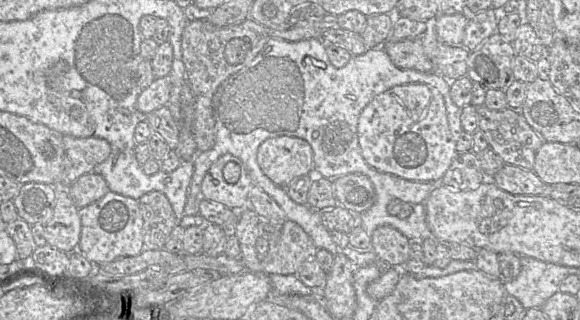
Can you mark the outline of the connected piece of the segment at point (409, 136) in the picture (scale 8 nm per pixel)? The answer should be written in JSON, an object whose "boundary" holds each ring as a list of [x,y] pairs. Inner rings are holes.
{"boundary":[[[426,84],[398,85],[374,97],[359,116],[357,134],[368,165],[411,181],[441,181],[458,154],[444,98]]]}

